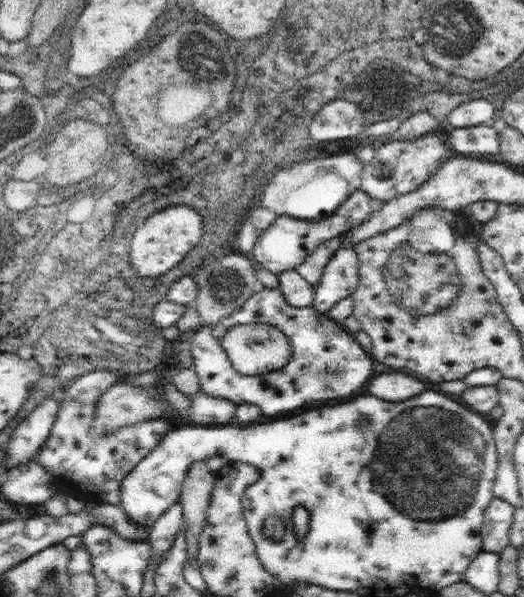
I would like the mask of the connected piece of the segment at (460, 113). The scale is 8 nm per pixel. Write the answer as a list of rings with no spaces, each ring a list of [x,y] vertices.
[[[473,100],[456,106],[449,114],[445,127],[448,129],[476,127],[482,124],[492,124],[495,106],[487,100]]]

